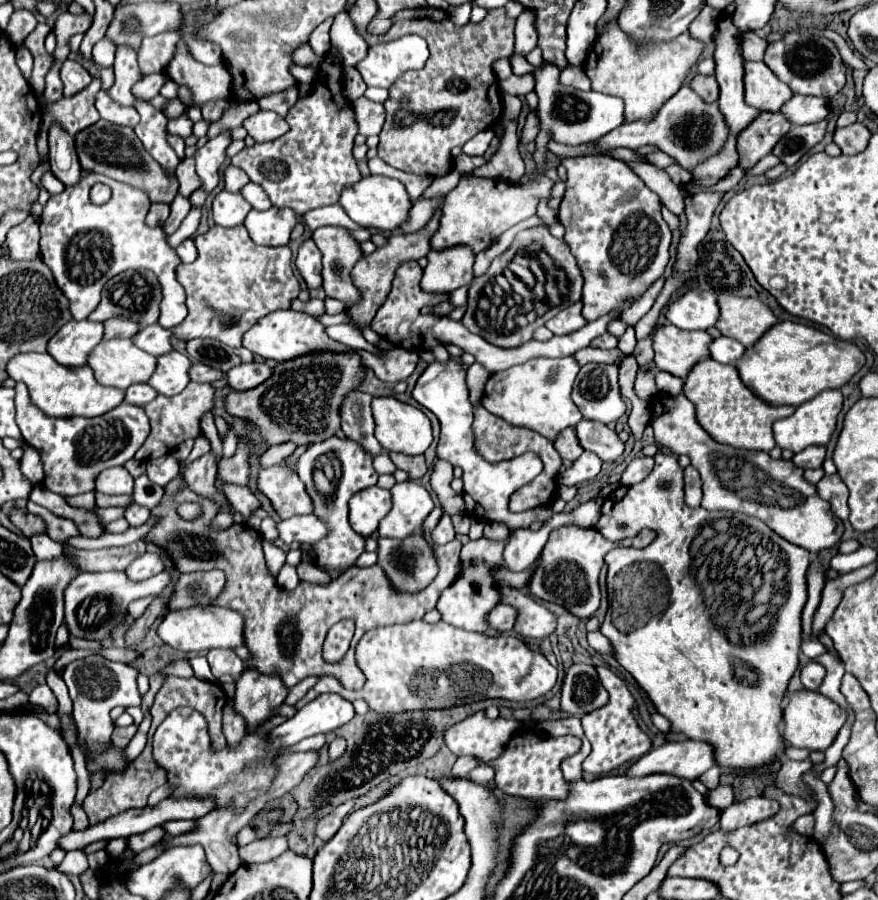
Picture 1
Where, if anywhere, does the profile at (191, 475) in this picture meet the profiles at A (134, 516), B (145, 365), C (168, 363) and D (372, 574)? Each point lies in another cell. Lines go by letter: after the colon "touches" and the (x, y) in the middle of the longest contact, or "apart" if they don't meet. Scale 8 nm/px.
A: apart
B: apart
C: apart
D: touches (201, 496)

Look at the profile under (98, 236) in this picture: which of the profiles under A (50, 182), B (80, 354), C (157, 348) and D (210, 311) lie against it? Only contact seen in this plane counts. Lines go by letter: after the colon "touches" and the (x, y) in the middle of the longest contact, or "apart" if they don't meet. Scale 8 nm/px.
A: touches (60, 193)
B: touches (80, 320)
C: touches (162, 326)
D: touches (185, 296)

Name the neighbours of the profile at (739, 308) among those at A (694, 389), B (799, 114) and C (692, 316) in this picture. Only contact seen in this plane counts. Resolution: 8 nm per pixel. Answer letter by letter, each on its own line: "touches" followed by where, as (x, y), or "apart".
A: apart
B: apart
C: touches (719, 310)

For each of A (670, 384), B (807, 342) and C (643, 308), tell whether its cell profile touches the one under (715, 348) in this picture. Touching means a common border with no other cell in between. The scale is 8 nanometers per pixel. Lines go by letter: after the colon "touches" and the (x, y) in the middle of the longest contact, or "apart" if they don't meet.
A: apart
B: touches (741, 356)
C: apart

